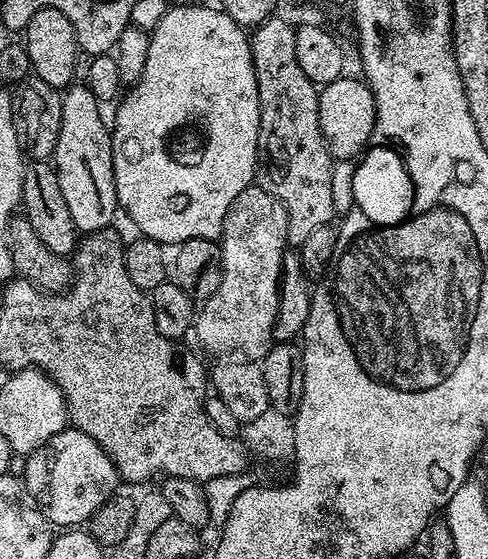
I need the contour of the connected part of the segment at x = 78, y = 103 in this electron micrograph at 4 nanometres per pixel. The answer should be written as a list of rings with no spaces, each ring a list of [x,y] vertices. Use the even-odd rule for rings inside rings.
[[[75,83],[62,94],[61,131],[57,135],[57,147],[53,164],[57,183],[61,183],[61,195],[65,195],[65,203],[69,207],[69,215],[73,219],[76,230],[86,235],[99,229],[108,228],[112,224],[111,216],[117,213],[117,191],[115,190],[115,172],[113,171],[113,151],[111,150],[111,129],[103,122],[101,103],[87,89],[86,84]]]

